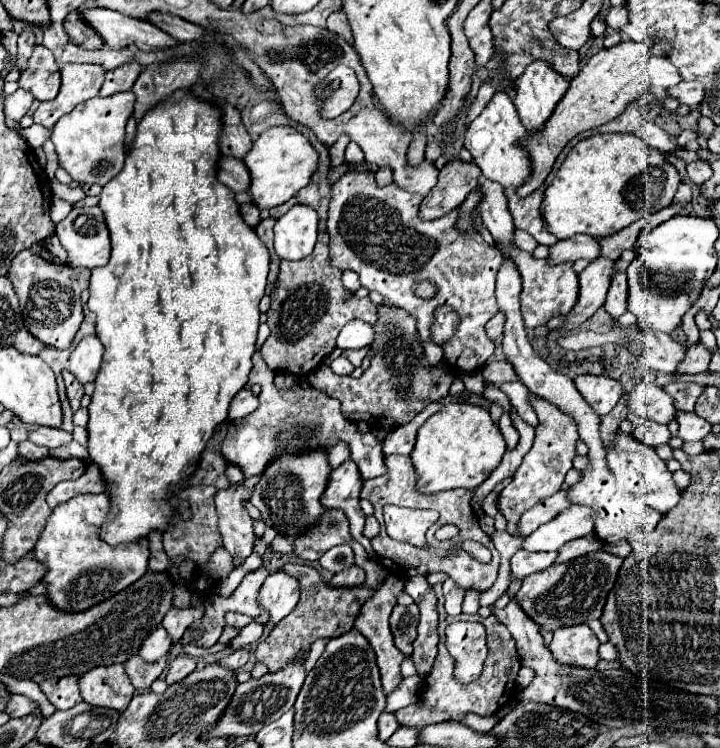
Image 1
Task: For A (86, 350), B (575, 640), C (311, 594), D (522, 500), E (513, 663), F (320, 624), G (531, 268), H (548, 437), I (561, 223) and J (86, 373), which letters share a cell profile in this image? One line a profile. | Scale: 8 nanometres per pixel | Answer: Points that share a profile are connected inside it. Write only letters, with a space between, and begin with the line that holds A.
A J
B
C F
D H
E
G
I

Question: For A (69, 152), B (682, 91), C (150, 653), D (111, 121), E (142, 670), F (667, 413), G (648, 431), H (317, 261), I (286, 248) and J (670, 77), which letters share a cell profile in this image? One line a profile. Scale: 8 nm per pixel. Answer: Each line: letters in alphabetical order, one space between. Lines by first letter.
A D
B
C
E
F
G
H
I
J

